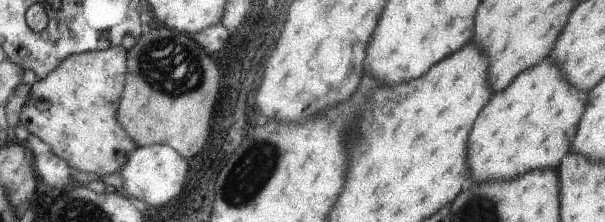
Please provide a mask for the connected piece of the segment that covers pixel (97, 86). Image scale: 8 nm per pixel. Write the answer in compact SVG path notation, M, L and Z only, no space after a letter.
M122 45L67 56L54 71L31 86L29 99L21 109L19 122L30 134L35 134L42 142L49 144L56 156L77 171L98 174L100 177L120 172L138 148L135 140L128 136L127 129L118 119L120 99L125 87L124 76L126 76L126 50Z

